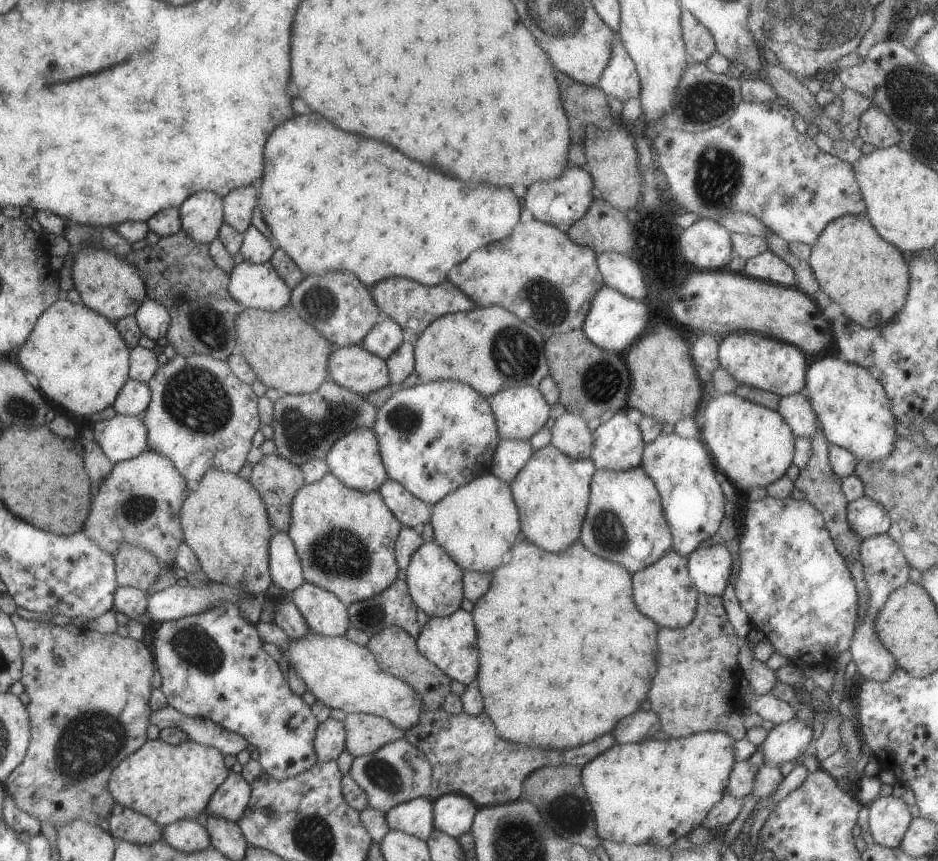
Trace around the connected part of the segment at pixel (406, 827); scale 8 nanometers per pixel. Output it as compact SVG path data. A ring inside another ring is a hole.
M422 796L397 804L385 815L390 830L405 832L423 841L427 841L435 829L433 805L428 797Z

